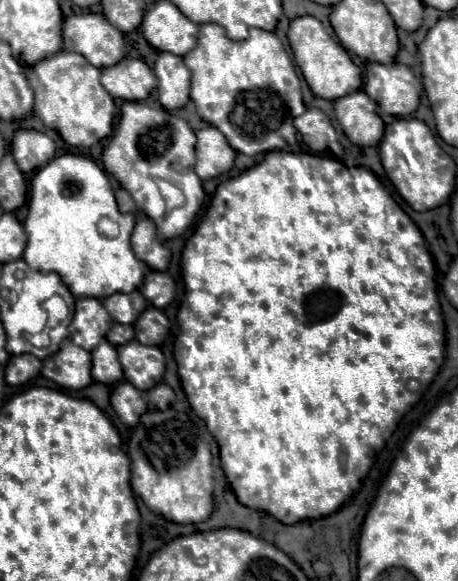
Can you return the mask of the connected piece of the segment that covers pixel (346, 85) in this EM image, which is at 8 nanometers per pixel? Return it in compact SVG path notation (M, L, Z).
M299 16L291 20L287 38L291 44L294 63L315 96L321 96L325 100L335 100L361 88L361 70L353 64L347 50L325 32L323 24L317 18Z

